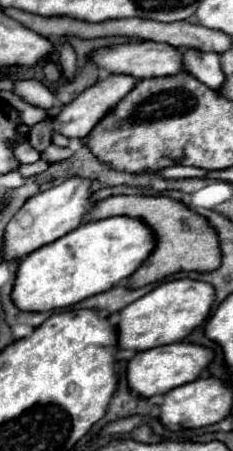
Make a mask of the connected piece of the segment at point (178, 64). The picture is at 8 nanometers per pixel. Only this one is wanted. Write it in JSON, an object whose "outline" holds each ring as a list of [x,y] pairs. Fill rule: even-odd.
{"outline":[[[143,41],[143,43],[125,43],[117,47],[107,47],[99,49],[93,53],[93,63],[97,67],[107,69],[109,73],[115,75],[131,75],[135,79],[145,79],[145,77],[169,77],[169,75],[179,75],[185,71],[185,61],[183,53],[167,43],[155,43],[155,41]]]}

